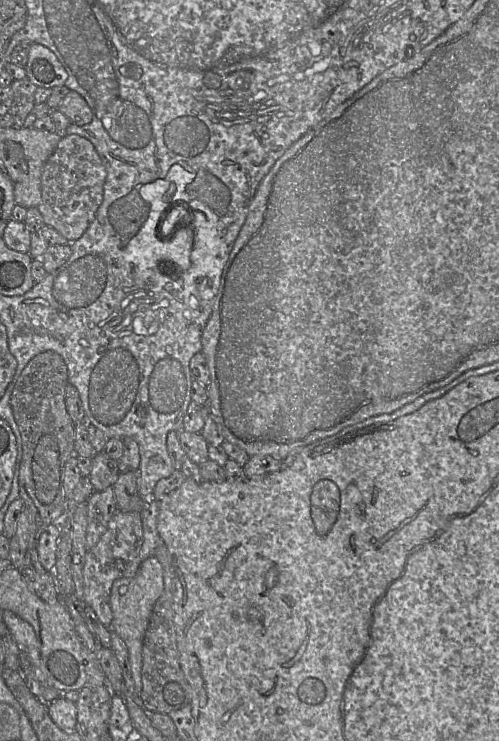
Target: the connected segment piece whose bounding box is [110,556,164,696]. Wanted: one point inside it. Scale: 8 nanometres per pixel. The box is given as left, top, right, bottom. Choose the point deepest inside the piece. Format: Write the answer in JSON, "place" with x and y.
{"place":[132,600]}

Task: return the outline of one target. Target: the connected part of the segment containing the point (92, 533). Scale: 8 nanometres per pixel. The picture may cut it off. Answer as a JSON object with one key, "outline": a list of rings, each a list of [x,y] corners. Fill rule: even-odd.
{"outline":[[[112,487],[94,491],[86,501],[87,529],[86,551],[94,547],[107,531],[108,523],[119,510]]]}

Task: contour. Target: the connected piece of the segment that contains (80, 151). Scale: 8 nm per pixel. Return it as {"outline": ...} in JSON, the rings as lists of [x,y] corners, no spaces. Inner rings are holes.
{"outline":[[[76,134],[63,136],[41,174],[42,200],[37,208],[45,224],[58,231],[68,242],[82,237],[103,201],[106,177],[105,166],[90,141]]]}

